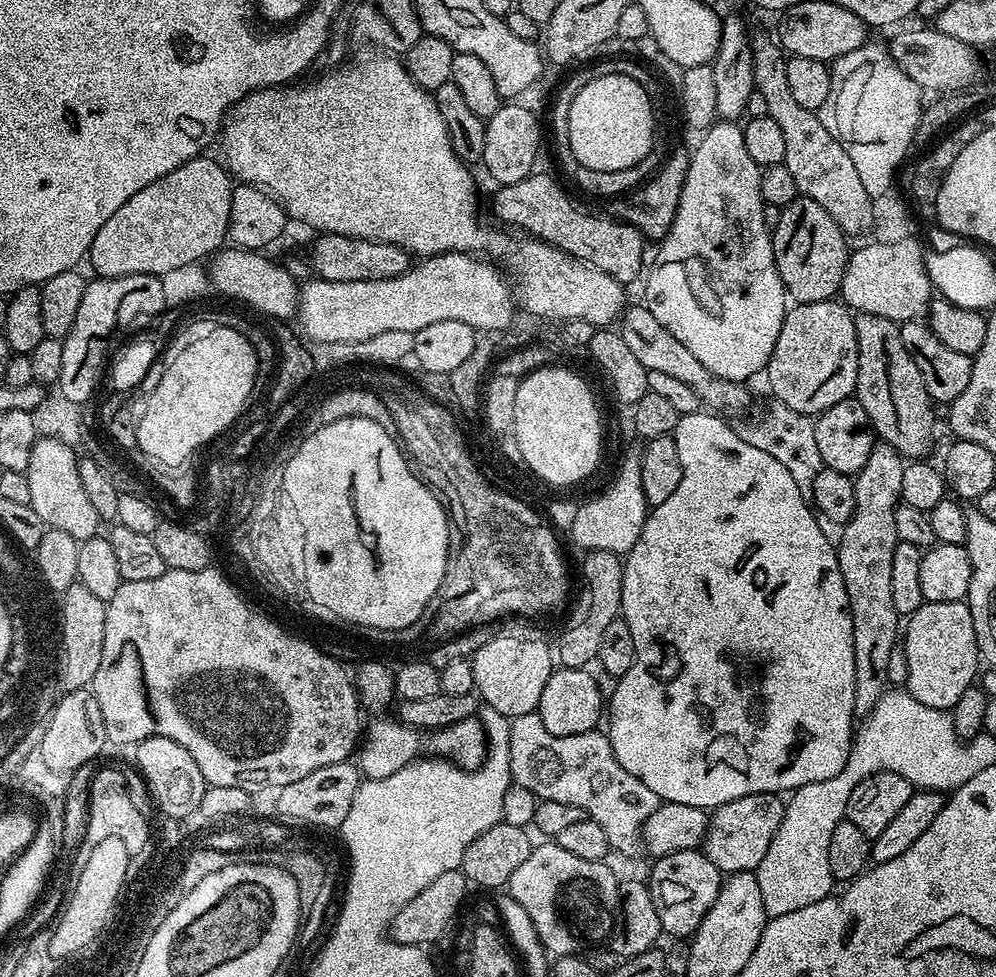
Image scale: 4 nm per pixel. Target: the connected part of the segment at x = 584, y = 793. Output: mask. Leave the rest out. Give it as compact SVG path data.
M539 711L511 717L510 770L513 781L518 786L526 786L526 790L536 795L537 801L562 802L581 808L587 819L598 822L598 826L606 830L609 845L615 851L617 848L624 856L632 856L636 851L641 851L642 829L646 818L650 818L650 814L662 803L660 797L654 794L654 790L646 786L646 782L634 778L634 774L630 774L621 766L603 731L593 730L569 736L550 734L550 730L542 726Z

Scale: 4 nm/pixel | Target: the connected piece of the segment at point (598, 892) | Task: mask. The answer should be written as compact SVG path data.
M544 842L541 848L540 845L533 847L530 858L526 858L526 862L522 862L522 866L518 866L518 870L514 870L514 874L508 879L507 895L514 897L526 910L538 938L553 957L580 954L589 946L599 945L609 939L614 928L614 917L618 912L622 888L619 883L616 885L616 876L608 866L604 862L586 862L586 858L569 854L555 842Z

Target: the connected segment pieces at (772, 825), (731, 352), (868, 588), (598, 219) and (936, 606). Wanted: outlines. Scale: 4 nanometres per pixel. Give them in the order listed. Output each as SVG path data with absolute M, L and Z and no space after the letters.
M755 792L711 809L704 830L702 851L721 874L753 871L766 858L766 850L784 817L785 801L775 792Z
M717 122L701 136L704 137L700 145L690 152L678 214L667 236L659 241L656 265L647 269L642 300L650 314L654 314L654 318L658 318L658 322L666 326L713 376L744 382L747 376L765 371L776 348L784 325L786 293L776 269L770 229L762 218L765 205L760 197L762 170L746 151L743 127L736 122Z
M883 442L872 445L866 466L862 466L862 470L854 477L856 509L848 523L843 525L840 544L838 540L836 557L842 570L848 609L852 615L854 706L855 715L860 718L872 711L881 692L885 691L890 650L898 647L898 633L902 628L902 618L894 610L894 598L890 598L890 565L894 562L894 550L898 543L894 518L897 506L902 503L900 495L905 463L905 457L894 446Z
M533 174L522 182L505 184L499 191L492 200L492 208L496 211L497 218L502 220L500 222L509 229L519 230L529 237L544 240L547 244L569 252L576 260L584 260L610 274L610 278L614 278L619 284L628 286L631 285L631 280L641 279L646 268L646 237L634 226L619 218L607 220L604 216L595 216L594 213L579 208L552 176Z
M964 600L921 604L913 616L907 617L902 647L908 663L907 691L918 698L922 706L950 710L977 679L978 649L974 622Z

